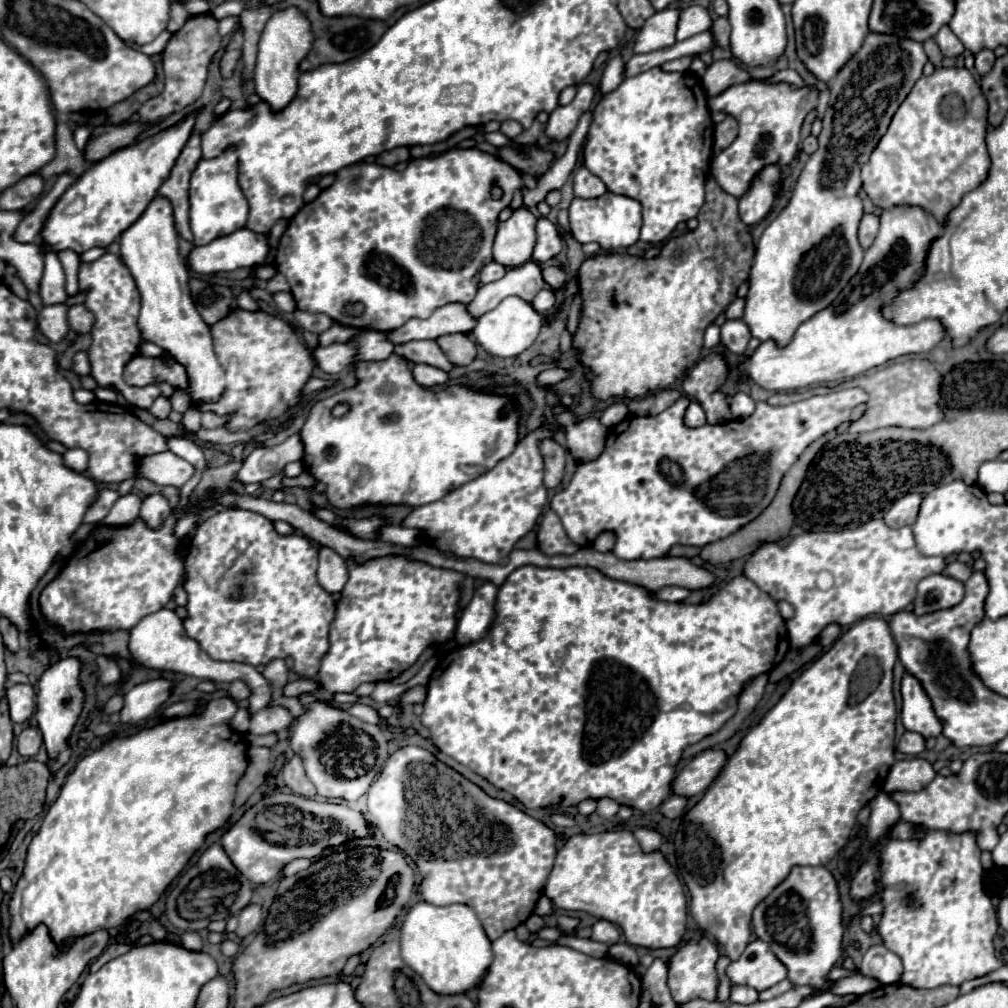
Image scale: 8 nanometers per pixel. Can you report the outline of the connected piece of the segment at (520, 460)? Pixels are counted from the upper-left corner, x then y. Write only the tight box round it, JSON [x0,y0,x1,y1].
[403,424,555,564]

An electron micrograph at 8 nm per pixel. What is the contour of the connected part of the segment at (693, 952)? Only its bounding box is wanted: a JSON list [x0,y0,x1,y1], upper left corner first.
[667,938,719,1006]

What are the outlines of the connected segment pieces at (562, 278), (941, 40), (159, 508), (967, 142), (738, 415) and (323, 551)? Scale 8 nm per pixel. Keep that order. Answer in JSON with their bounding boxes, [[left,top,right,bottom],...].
[[543,266,567,290],[935,26,965,56],[141,494,171,530],[863,68,989,224],[731,392,755,420],[317,548,347,594]]

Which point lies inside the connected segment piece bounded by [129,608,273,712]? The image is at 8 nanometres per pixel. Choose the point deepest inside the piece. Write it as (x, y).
(159, 642)

